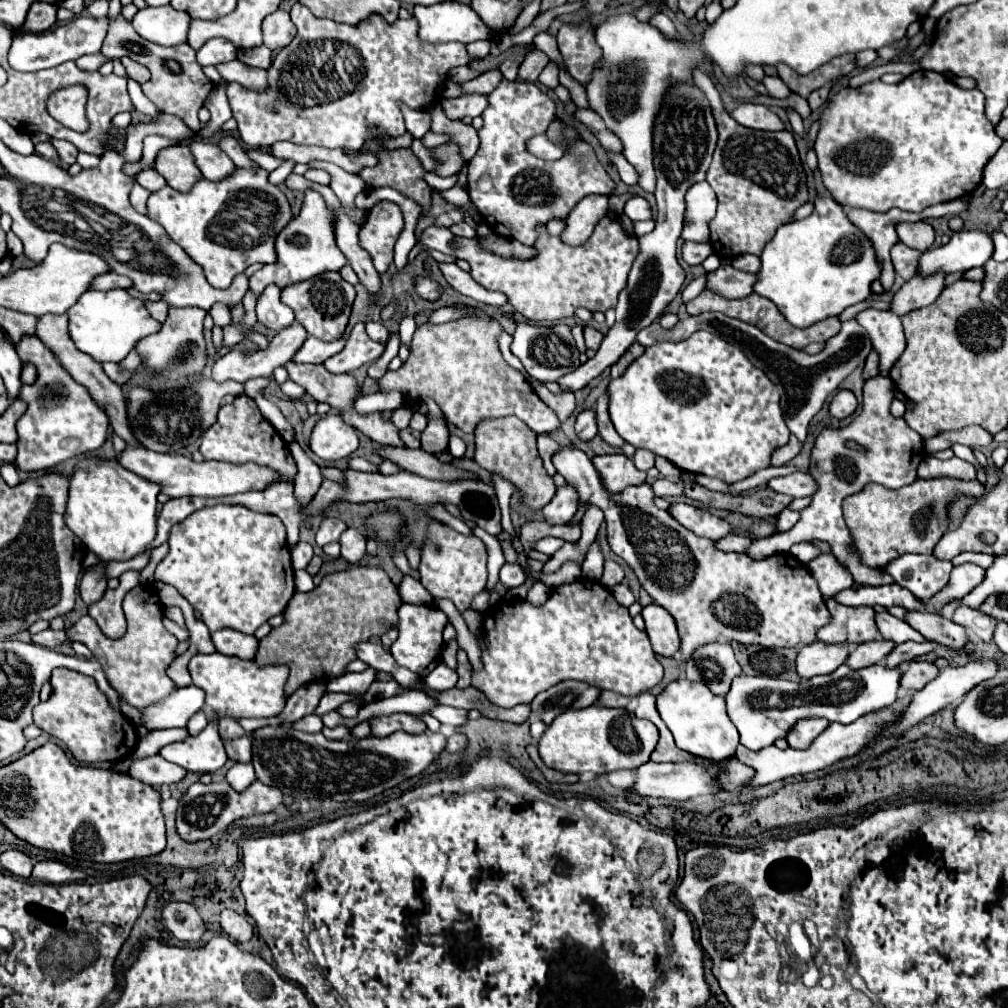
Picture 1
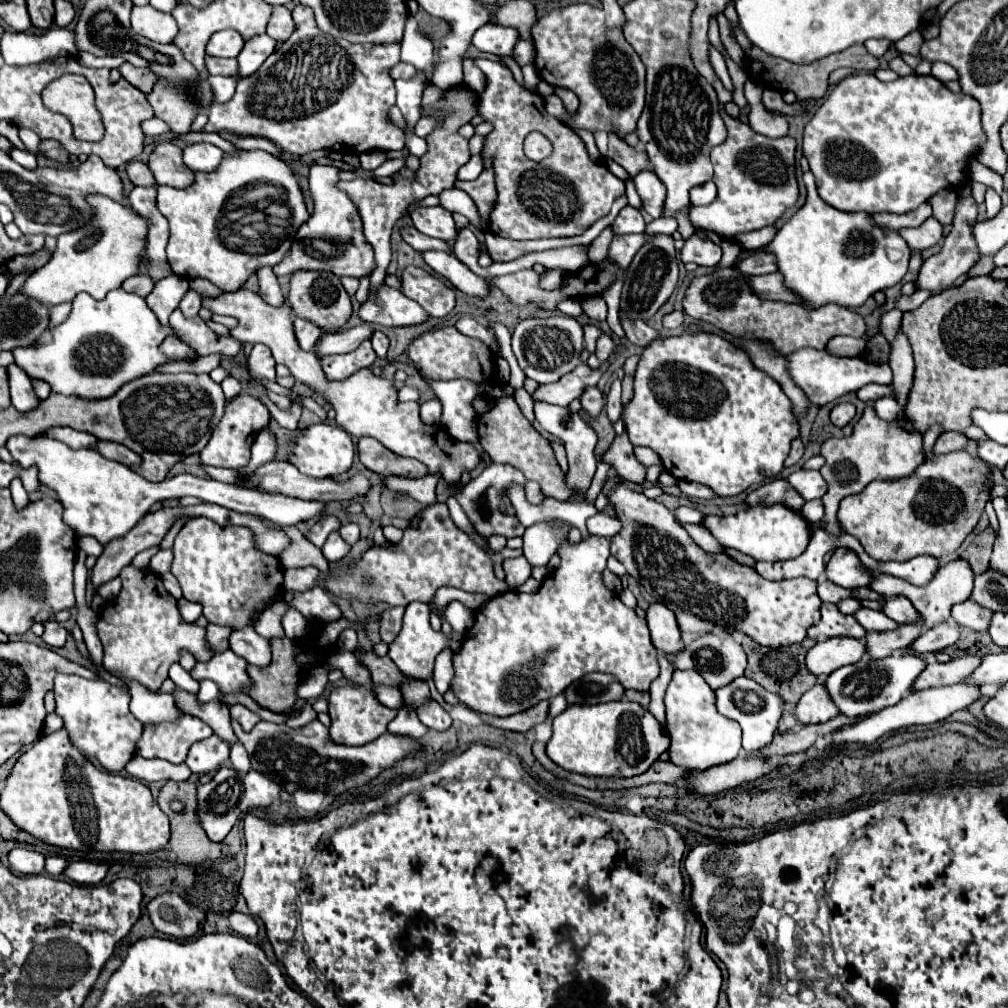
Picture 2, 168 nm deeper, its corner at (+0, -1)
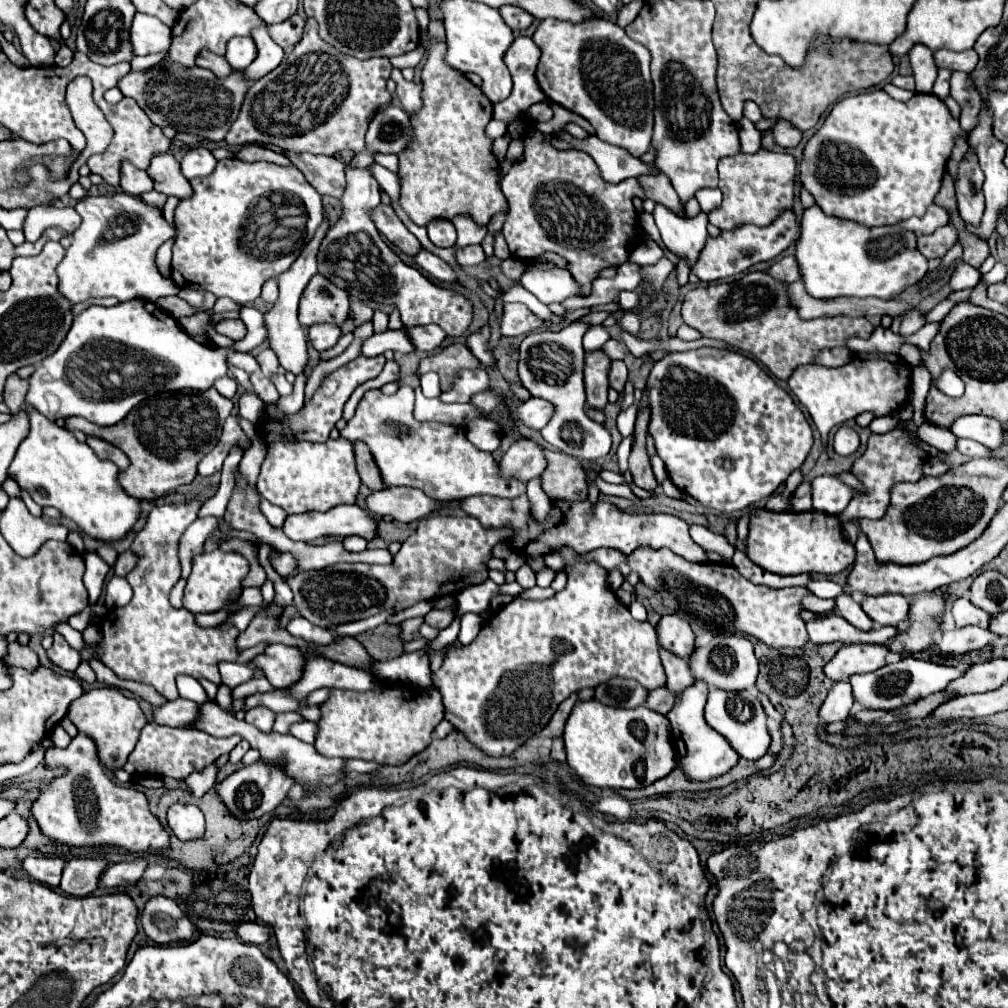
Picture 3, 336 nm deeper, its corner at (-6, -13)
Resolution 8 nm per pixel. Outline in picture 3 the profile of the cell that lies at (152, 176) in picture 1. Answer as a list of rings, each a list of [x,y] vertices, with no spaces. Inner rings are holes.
[[[124,162],[122,164],[122,180],[120,180],[120,186],[130,196],[142,196],[144,192],[154,190],[154,182],[150,180],[150,176],[144,170],[134,168],[130,162]]]

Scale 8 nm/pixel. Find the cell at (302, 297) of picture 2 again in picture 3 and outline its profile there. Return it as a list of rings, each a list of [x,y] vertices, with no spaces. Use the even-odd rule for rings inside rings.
[[[316,274],[308,282],[300,298],[300,312],[298,312],[300,324],[302,326],[312,326],[312,324],[342,326],[348,320],[348,316],[350,316],[348,292],[340,290],[330,280]]]

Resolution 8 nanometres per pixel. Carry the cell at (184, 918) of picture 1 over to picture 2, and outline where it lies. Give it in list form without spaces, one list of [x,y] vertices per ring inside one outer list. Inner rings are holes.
[[[172,892],[152,898],[146,906],[154,928],[172,938],[192,938],[198,930],[198,918],[192,908]]]

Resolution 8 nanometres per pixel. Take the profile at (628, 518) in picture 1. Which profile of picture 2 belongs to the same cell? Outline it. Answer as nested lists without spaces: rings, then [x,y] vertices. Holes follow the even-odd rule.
[[[608,476],[604,490],[610,494],[610,502],[616,508],[616,516],[622,522],[622,532],[612,536],[610,552],[616,560],[620,560],[630,576],[634,576],[654,598],[658,598],[664,606],[668,606],[676,618],[678,626],[684,634],[706,634],[706,632],[744,632],[752,640],[762,646],[788,646],[798,644],[806,638],[806,628],[810,628],[816,620],[820,620],[820,598],[816,596],[816,582],[810,578],[790,578],[790,580],[766,580],[754,568],[738,564],[726,554],[708,554],[694,544],[688,532],[682,526],[672,526],[672,512],[660,502],[648,500],[640,492],[632,492]]]

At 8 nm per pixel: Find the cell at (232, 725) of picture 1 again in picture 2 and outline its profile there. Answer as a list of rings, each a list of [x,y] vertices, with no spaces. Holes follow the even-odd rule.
[[[242,704],[232,706],[232,708],[230,708],[230,714],[232,714],[232,718],[234,718],[234,720],[238,720],[238,722],[242,724],[242,728],[244,728],[244,730],[252,730],[252,728],[262,720],[256,712],[248,710],[248,708],[246,708],[246,706],[242,706]]]

